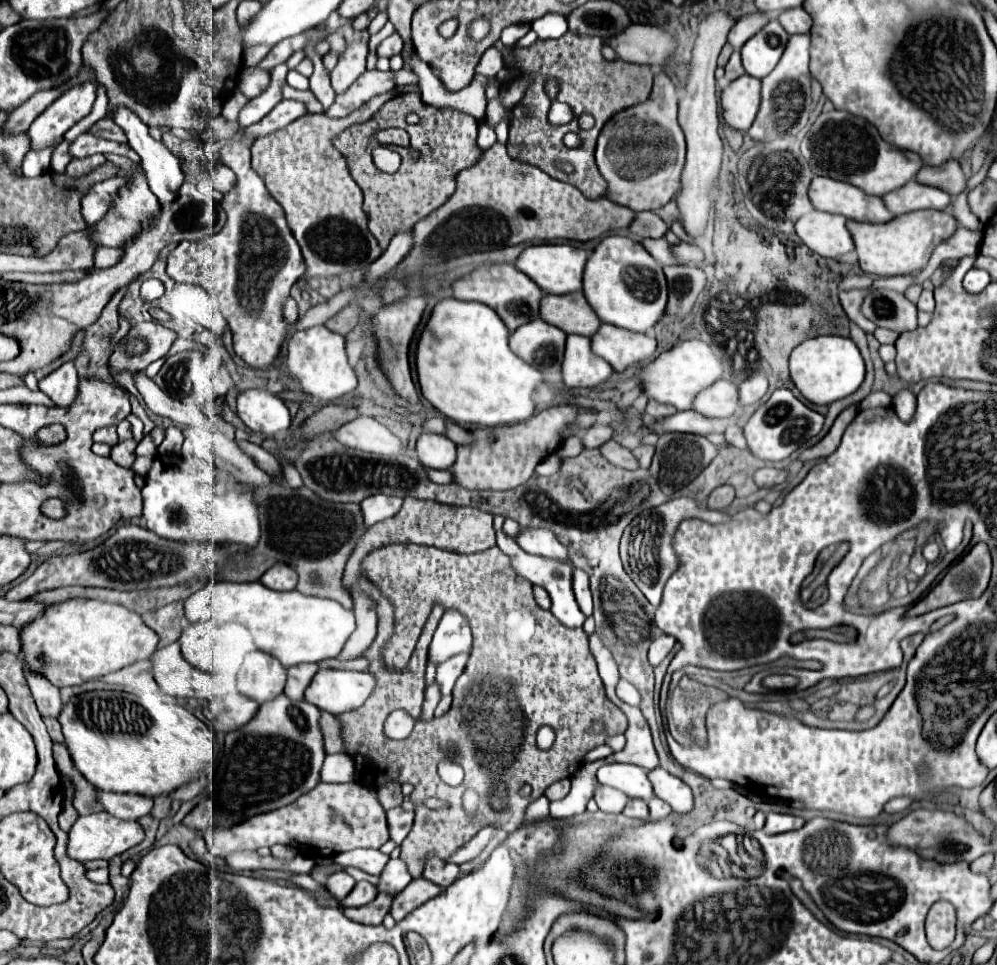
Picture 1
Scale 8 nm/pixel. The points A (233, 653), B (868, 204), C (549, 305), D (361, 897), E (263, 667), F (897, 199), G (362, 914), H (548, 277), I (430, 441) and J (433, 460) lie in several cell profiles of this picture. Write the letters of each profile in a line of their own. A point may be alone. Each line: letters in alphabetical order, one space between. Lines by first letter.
A
B
C
D
E
F
G
H
I J

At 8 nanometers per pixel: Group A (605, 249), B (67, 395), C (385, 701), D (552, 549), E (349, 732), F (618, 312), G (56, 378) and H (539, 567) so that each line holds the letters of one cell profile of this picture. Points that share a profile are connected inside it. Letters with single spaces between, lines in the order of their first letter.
A F
B G
C E
D
H

